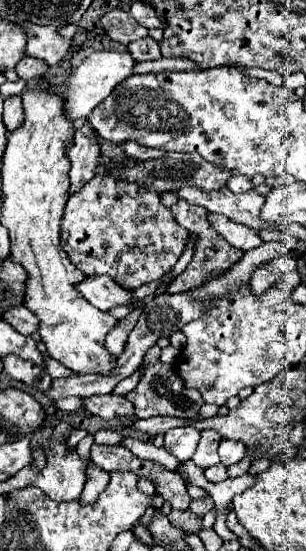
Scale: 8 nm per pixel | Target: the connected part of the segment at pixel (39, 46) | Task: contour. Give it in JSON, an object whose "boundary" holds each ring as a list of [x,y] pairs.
{"boundary":[[[19,24],[19,26],[25,28],[27,32],[27,48],[25,48],[27,56],[41,58],[49,66],[55,66],[65,58],[71,40],[61,38],[55,28],[37,26],[37,24]]]}

